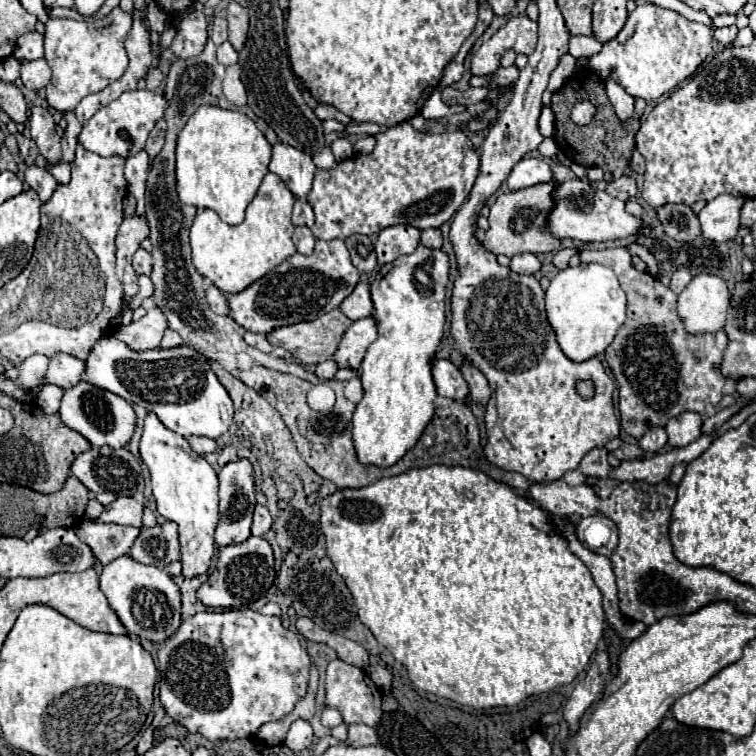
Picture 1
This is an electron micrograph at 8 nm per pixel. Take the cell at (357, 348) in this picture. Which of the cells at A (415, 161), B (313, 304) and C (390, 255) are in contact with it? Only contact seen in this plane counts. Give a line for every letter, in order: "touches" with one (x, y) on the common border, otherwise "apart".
A: apart
B: apart
C: apart

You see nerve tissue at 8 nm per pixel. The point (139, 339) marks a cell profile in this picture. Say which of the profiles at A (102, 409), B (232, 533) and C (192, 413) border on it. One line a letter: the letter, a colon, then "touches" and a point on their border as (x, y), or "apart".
A: apart
B: apart
C: touches (130, 346)

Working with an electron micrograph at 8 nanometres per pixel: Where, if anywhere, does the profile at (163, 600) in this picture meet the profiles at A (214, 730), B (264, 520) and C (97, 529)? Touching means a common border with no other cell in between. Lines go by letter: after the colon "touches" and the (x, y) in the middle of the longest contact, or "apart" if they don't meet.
A: touches (174, 633)
B: apart
C: touches (116, 558)

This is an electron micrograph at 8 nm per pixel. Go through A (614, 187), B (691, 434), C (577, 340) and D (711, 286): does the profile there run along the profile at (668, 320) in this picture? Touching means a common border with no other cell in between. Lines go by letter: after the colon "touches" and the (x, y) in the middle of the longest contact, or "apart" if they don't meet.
A: apart
B: touches (680, 413)
C: touches (622, 290)
D: touches (684, 327)

